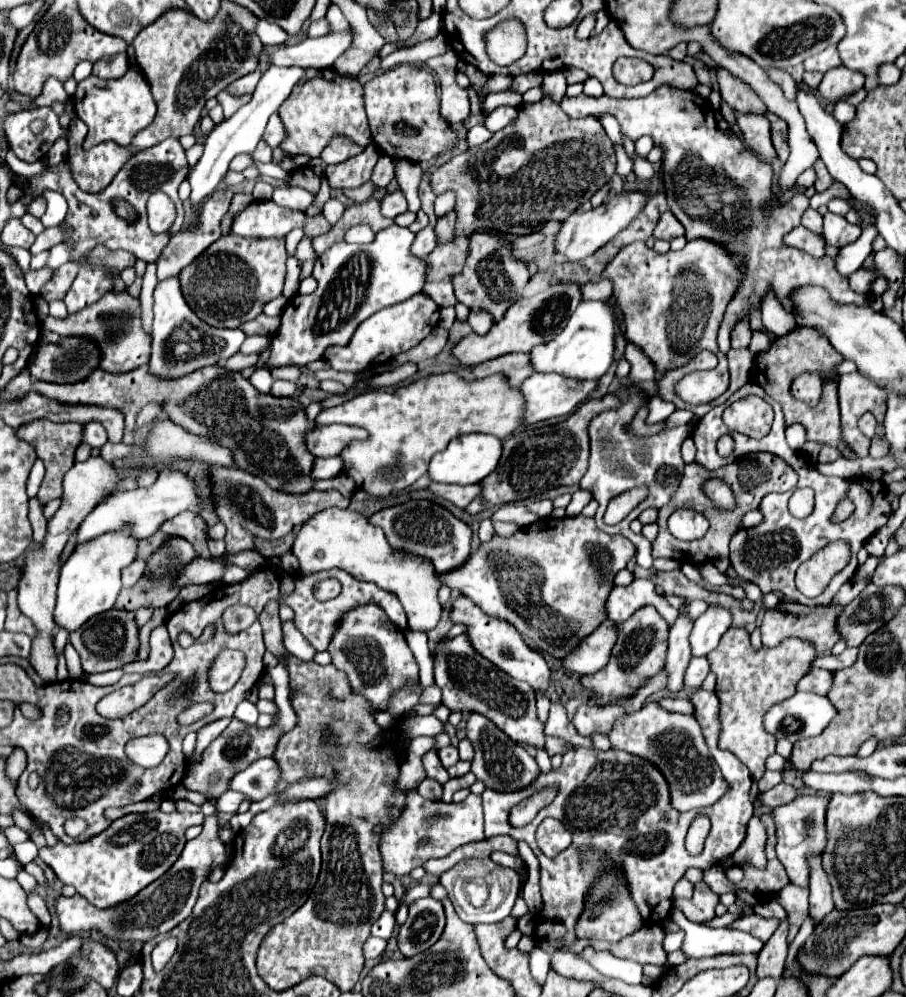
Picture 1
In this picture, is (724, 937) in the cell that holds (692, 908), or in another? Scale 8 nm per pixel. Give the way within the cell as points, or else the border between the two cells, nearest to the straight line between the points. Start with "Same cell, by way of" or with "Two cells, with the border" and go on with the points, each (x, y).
Two cells, with the border (672, 910), (681, 910), (681, 912), (686, 916), (686, 919), (689, 919), (694, 923), (706, 924)

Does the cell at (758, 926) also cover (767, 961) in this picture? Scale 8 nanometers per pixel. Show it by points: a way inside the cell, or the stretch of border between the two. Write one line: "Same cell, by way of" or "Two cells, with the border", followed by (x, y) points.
Two cells, with the border (765, 944), (770, 940), (770, 937), (772, 937), (772, 935), (776, 932), (776, 929), (780, 926), (781, 921)

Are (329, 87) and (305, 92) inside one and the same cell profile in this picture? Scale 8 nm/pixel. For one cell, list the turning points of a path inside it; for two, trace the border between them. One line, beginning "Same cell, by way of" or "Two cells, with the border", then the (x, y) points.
Same cell, by way of (315, 83)

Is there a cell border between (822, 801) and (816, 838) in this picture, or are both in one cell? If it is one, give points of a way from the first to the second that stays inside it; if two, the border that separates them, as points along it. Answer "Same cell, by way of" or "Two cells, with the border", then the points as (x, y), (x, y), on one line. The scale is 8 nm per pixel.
Same cell, by way of (818, 820)

